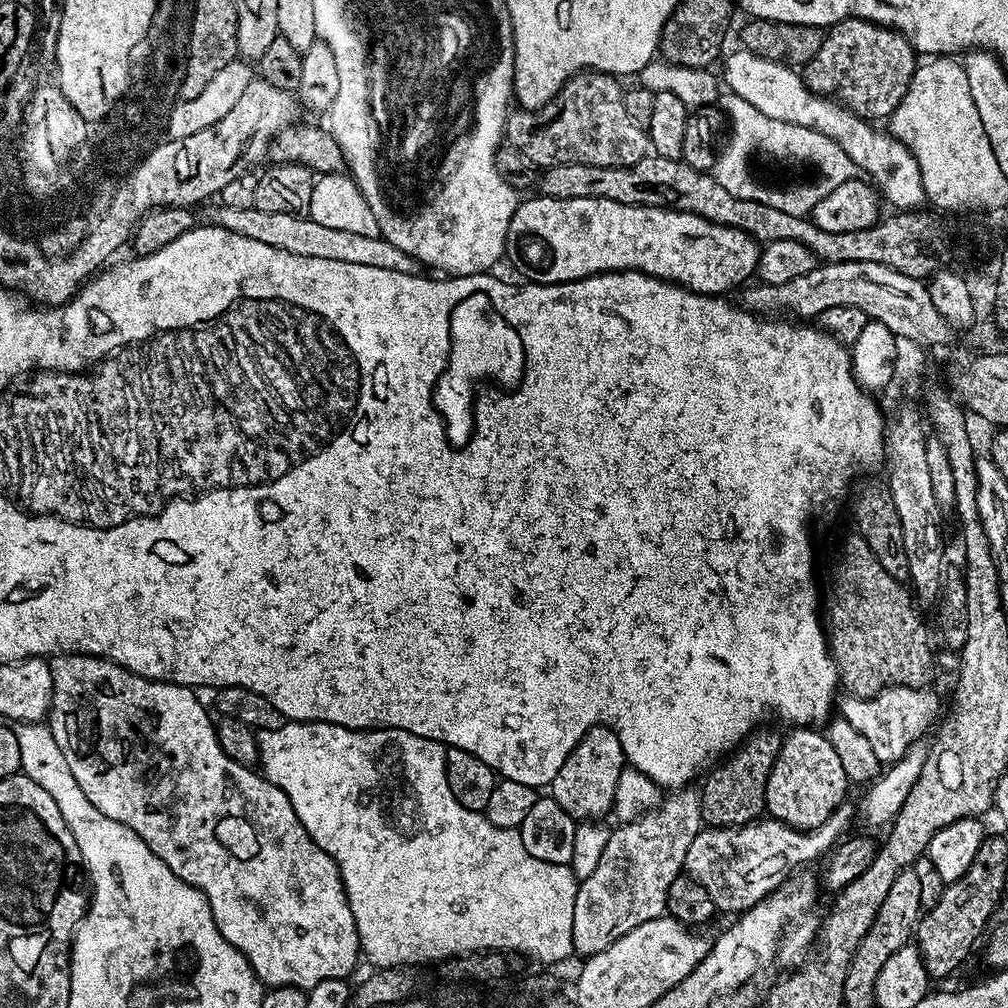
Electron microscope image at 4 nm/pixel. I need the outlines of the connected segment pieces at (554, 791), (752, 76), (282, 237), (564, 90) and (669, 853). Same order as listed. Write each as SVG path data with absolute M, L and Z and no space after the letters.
M603 726L591 728L578 742L578 746L574 746L574 750L568 755L566 762L562 762L558 774L554 774L550 785L551 799L556 800L558 806L562 806L562 810L566 810L566 814L570 814L577 822L599 821L607 812L609 815L613 811L618 790L618 778L625 766L624 751L612 729Z
M737 50L723 57L724 76L722 72L722 84L729 93L744 98L746 102L750 102L762 114L768 118L787 121L788 123L798 123L798 125L816 128L830 138L834 139L841 145L846 153L849 154L857 169L861 173L867 174L874 181L875 187L882 193L883 199L888 200L900 210L916 210L925 203L924 188L920 184L920 171L918 170L918 162L908 151L908 148L901 140L897 140L895 136L887 131L879 132L875 123L863 120L861 116L855 116L848 108L843 108L841 104L837 104L835 100L829 100L826 96L819 96L817 92L812 92L804 84L804 77L795 67L787 64L779 64L778 62L770 62L766 58L756 56L753 52Z
M217 207L215 223L221 228L242 234L246 238L254 238L254 242L266 242L266 246L274 246L278 250L286 250L292 254L302 254L306 258L330 258L334 262L354 262L354 266L378 266L378 270L398 270L402 274L417 275L422 265L406 250L398 250L398 246L390 246L384 237L353 234L350 230L334 230L330 226L321 226L311 216L301 214L270 214L257 208L232 209Z
M577 72L576 75L568 79L563 86L560 87L560 95L550 104L543 104L535 110L516 110L509 115L506 121L506 140L509 145L517 147L522 153L526 154L526 158L530 158L532 164L539 166L541 169L552 168L556 164L589 164L590 166L630 166L634 162L638 162L644 156L649 155L650 145L648 142L648 134L645 128L638 126L638 122L634 122L634 118L630 118L630 114L626 114L626 102L624 101L625 89L620 88L621 81L615 76L610 76L606 72Z
M692 786L669 791L657 808L616 827L620 828L613 827L609 831L606 850L602 850L602 862L598 862L590 878L579 881L576 889L572 947L577 953L581 952L581 957L584 958L606 950L606 946L618 942L622 934L630 934L634 926L665 915L670 882L674 882L674 878L678 878L685 871L684 859L690 842L694 841L694 836L702 829L699 791Z

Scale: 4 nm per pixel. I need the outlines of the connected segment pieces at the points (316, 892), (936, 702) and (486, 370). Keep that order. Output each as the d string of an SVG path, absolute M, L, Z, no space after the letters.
M57 654L51 657L52 666L52 707L49 708L46 717L46 723L54 734L54 742L58 742L58 750L62 750L62 754L66 754L66 762L70 766L70 771L74 773L74 779L77 780L78 786L82 786L82 794L86 794L86 798L90 798L90 802L94 806L98 806L98 810L102 810L102 814L106 814L106 818L114 818L114 822L122 822L122 826L130 826L130 830L134 830L134 834L138 834L138 838L142 838L142 842L146 842L146 846L150 846L150 850L155 856L160 858L162 862L174 872L174 874L182 881L189 884L192 888L196 888L208 900L208 905L212 911L214 922L218 926L218 930L222 934L222 938L226 938L226 942L230 942L230 946L237 948L242 955L248 960L248 965L254 970L254 974L260 980L260 983L273 988L302 988L309 989L318 986L318 982L326 982L327 980L343 980L351 977L351 972L356 968L356 959L361 959L360 951L360 929L356 927L354 922L354 914L352 913L352 903L348 901L348 895L344 889L344 880L340 877L338 866L334 862L334 858L330 858L330 854L326 854L326 850L322 850L314 842L314 838L310 838L310 834L306 830L306 826L302 826L302 822L298 818L298 814L294 814L294 806L290 806L290 798L286 798L286 794L278 786L274 786L269 780L264 779L259 771L243 768L238 762L234 762L222 750L222 746L216 737L216 726L213 717L208 717L208 712L204 709L204 704L199 700L197 693L193 689L185 688L182 684L168 684L164 680L151 680L145 676L134 674L130 670L126 670L122 666L118 666L112 660L103 660L100 656L86 656L83 654Z
M893 686L884 688L877 696L865 700L845 699L843 719L854 726L854 730L862 733L874 746L874 754L878 754L881 765L891 766L902 759L911 744L919 744L925 739L924 731L937 723L936 715L940 712L940 700L927 687L905 688Z
M468 292L468 296L460 296L456 304L452 304L452 324L450 326L450 348L448 349L448 369L442 370L442 374L434 380L436 388L436 402L446 414L450 434L452 434L452 452L454 446L464 446L468 432L470 432L470 386L484 386L484 384L496 384L496 386L512 386L516 382L516 329L514 326L506 326L496 333L491 332L494 320L491 315L480 316L480 307L485 307L486 301L481 292L474 294Z

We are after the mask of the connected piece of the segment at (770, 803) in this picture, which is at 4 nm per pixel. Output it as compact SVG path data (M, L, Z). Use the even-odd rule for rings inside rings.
M796 726L789 732L792 733L781 739L776 764L766 782L766 812L771 819L780 820L796 829L810 829L822 825L830 814L834 814L837 807L845 803L844 795L848 792L850 781L841 759L838 758L838 750L834 750L823 731L812 726Z

